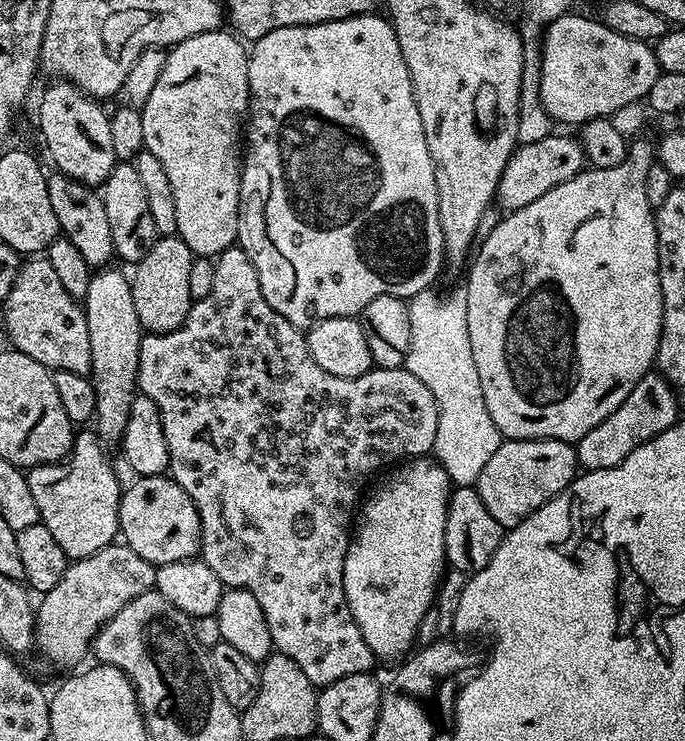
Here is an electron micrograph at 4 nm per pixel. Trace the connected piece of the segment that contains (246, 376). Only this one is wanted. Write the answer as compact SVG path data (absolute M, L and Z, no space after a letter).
M239 246L221 252L215 257L214 263L214 286L210 286L210 294L193 303L192 309L188 311L188 319L181 328L173 332L141 335L136 379L137 389L143 396L150 398L150 402L158 406L158 414L162 414L162 430L166 434L166 446L170 454L168 472L178 482L178 486L186 490L198 510L199 555L206 566L218 574L225 589L241 588L258 598L258 606L262 606L262 614L266 614L266 626L270 626L273 649L279 655L290 658L290 662L294 662L294 666L298 666L298 670L302 670L302 674L306 674L312 684L323 686L338 682L338 678L346 678L350 674L371 673L374 657L370 646L366 646L366 638L362 638L362 630L358 630L350 614L344 589L344 563L350 529L361 499L360 487L379 468L392 463L395 465L405 458L424 458L432 452L434 438L438 434L438 406L434 402L434 394L430 394L430 390L426 390L426 386L422 386L422 382L418 382L418 378L414 378L414 374L410 374L405 367L373 367L371 372L362 374L356 380L326 374L326 370L322 370L322 366L318 366L310 354L307 335L286 322L286 318L282 318L282 314L278 314L278 310L266 302L262 286L258 286L258 270L254 270L254 262L250 262L248 255Z

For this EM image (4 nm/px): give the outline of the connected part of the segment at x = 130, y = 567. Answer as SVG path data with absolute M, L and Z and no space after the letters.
M123 542L110 543L98 550L98 554L90 554L90 558L71 561L62 574L62 582L39 597L34 633L38 652L40 648L52 664L78 663L84 655L89 655L92 641L103 624L110 622L126 602L155 589L156 569L157 565L134 554Z

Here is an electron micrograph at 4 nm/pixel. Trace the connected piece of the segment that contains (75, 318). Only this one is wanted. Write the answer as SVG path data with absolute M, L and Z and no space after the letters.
M28 258L21 263L20 273L10 290L10 294L2 302L4 308L4 332L15 351L30 354L34 362L42 362L42 366L51 368L53 372L70 370L74 374L88 376L92 370L90 358L90 334L86 330L86 318L81 301L74 299L62 287L54 266L46 258Z

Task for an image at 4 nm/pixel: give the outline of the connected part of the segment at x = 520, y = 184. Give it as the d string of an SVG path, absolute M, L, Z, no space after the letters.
M553 134L541 138L538 142L520 144L506 162L506 170L502 170L502 178L496 188L496 200L504 210L517 212L522 206L530 206L530 202L542 198L546 190L562 186L562 182L574 178L579 172L583 172L585 167L584 148L575 135Z

